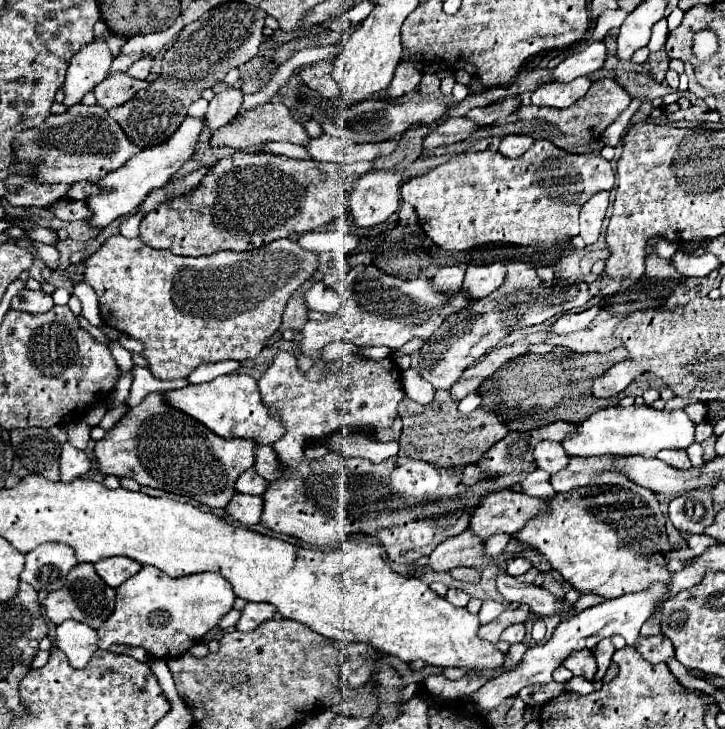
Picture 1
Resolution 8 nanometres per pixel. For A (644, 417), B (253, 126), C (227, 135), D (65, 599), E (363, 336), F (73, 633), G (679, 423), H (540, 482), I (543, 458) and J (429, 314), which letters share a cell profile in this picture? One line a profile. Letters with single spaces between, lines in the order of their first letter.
A G
B C
D
E J
F
H
I

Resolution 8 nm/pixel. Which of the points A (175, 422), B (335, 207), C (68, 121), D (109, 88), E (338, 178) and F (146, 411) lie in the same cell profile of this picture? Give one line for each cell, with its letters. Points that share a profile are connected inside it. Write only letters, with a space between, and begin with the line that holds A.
A F
B E
C
D

